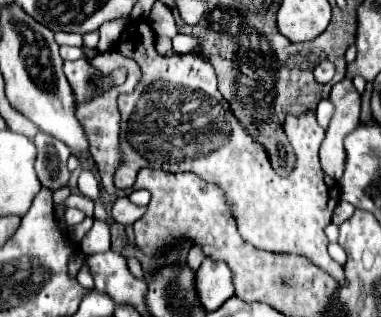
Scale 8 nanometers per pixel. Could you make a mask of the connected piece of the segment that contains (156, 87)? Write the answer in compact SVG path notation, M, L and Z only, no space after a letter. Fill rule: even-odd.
M135 20L130 24L122 32L116 49L138 62L142 78L132 94L118 98L122 116L122 162L114 172L114 186L118 190L132 188L142 168L194 172L224 192L238 232L246 242L262 250L300 254L344 284L344 268L336 264L326 250L328 240L324 228L330 224L332 210L338 204L338 196L332 196L332 186L328 184L337 182L324 174L320 166L318 150L324 140L324 130L316 124L316 116L308 112L286 118L284 128L298 160L294 172L288 178L280 178L272 170L264 148L256 144L232 116L228 102L218 92L212 64L194 54L160 56L154 47L155 33L148 21ZM130 24L136 24L133 31L130 31Z

